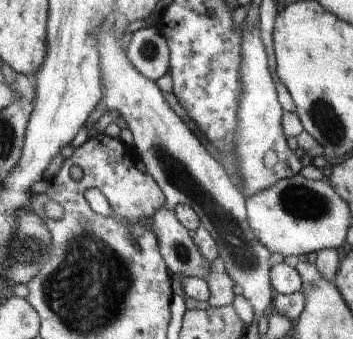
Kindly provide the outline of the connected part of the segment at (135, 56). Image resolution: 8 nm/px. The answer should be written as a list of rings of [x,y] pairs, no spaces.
[[[145,27],[134,33],[128,46],[132,63],[152,81],[160,81],[171,71],[171,49],[160,28]]]

